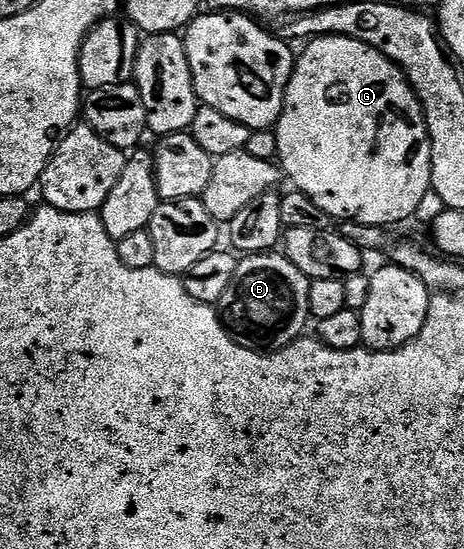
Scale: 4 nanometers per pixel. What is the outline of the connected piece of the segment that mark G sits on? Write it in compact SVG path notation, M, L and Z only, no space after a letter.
M314 37L304 46L305 49L296 58L293 74L289 80L289 86L285 92L285 105L281 108L281 117L277 120L275 132L279 139L279 151L277 161L283 170L284 176L293 180L292 188L298 193L307 195L331 219L338 217L338 222L355 221L358 225L380 225L390 227L400 221L412 218L416 214L419 202L423 195L431 191L433 184L433 168L431 167L431 143L427 123L423 115L423 107L415 95L415 91L405 78L405 72L396 65L387 55L375 51L367 43L359 43L359 39L347 39L346 37Z

